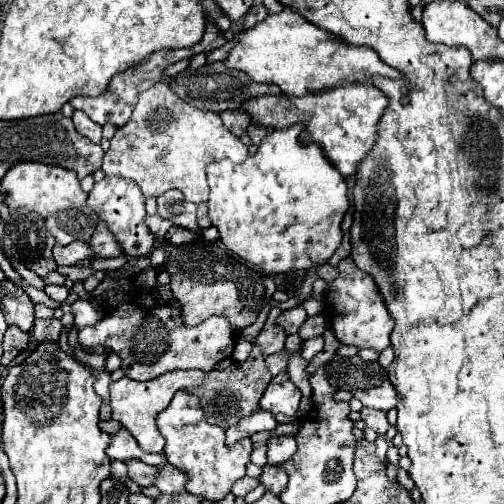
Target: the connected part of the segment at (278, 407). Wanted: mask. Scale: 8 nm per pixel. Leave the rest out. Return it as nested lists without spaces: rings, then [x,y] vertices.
[[[279,373],[277,377],[271,379],[269,387],[265,389],[259,405],[267,411],[271,411],[273,415],[287,415],[293,417],[297,413],[299,407],[299,399],[301,399],[301,391],[289,381],[287,373]]]

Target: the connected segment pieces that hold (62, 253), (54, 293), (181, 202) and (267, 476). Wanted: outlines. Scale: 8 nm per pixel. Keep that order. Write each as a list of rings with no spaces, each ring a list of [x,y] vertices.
[[[71,243],[67,247],[55,245],[53,247],[53,259],[57,265],[77,265],[79,261],[91,261],[95,259],[93,249],[89,247],[89,243]]]
[[[47,285],[45,293],[55,301],[55,303],[63,303],[69,297],[69,289],[63,285]]]
[[[167,191],[157,197],[157,213],[177,227],[199,233],[197,225],[197,205],[183,199],[181,191]]]
[[[265,465],[259,481],[269,491],[273,491],[275,495],[279,495],[287,487],[287,473],[285,473],[285,469],[281,465]]]

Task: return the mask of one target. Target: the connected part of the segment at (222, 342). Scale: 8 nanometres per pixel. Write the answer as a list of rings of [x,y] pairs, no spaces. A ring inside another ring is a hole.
[[[123,301],[109,309],[105,317],[79,331],[79,341],[85,347],[105,345],[123,361],[123,371],[129,379],[149,381],[175,369],[211,371],[215,363],[229,357],[235,347],[233,329],[227,317],[209,317],[197,327],[189,327],[181,319],[181,311],[171,305],[139,307],[135,301]]]

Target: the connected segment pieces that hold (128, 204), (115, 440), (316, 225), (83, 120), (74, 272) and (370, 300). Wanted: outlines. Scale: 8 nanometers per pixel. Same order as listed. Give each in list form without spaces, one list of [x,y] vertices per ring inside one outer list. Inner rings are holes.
[[[105,175],[89,191],[87,205],[99,215],[101,221],[105,221],[105,225],[115,235],[115,239],[123,245],[125,255],[129,255],[129,257],[145,257],[151,251],[151,247],[155,245],[155,235],[145,225],[145,217],[147,217],[147,213],[145,213],[145,197],[143,197],[139,185],[135,185],[135,181]]]
[[[121,429],[117,435],[111,437],[111,445],[105,449],[109,459],[119,459],[119,461],[129,461],[129,459],[139,459],[143,463],[149,465],[157,465],[161,467],[163,463],[167,463],[165,455],[155,455],[155,453],[145,453],[139,449],[137,441],[131,437],[131,433],[127,429]]]
[[[295,123],[287,129],[269,129],[267,135],[261,139],[259,143],[259,149],[257,153],[249,155],[243,163],[231,163],[229,159],[223,159],[223,161],[215,161],[211,165],[207,165],[207,181],[209,181],[209,187],[211,187],[211,197],[209,197],[209,219],[211,223],[219,229],[219,237],[221,241],[225,243],[227,249],[231,249],[233,253],[237,253],[239,257],[255,263],[257,267],[261,267],[263,271],[269,271],[269,273],[285,273],[285,271],[291,271],[291,269],[309,269],[313,267],[315,263],[319,265],[321,261],[325,263],[333,253],[335,249],[339,247],[341,243],[341,221],[343,221],[343,215],[347,213],[347,207],[349,207],[349,201],[347,201],[347,185],[345,185],[345,179],[341,177],[341,173],[335,169],[335,165],[331,165],[331,161],[325,157],[323,149],[321,147],[303,147],[299,143],[299,133],[303,131],[303,123]]]
[[[75,111],[71,119],[73,119],[73,123],[75,123],[75,129],[77,129],[81,135],[85,135],[87,139],[91,139],[93,143],[99,143],[99,141],[101,141],[101,127],[99,127],[95,121],[91,121],[83,111]]]
[[[57,267],[57,271],[71,281],[85,281],[93,273],[91,267]]]
[[[349,257],[341,259],[337,269],[339,269],[339,277],[329,281],[327,297],[325,297],[327,307],[331,309],[331,329],[335,331],[341,343],[349,343],[359,349],[369,347],[375,351],[383,351],[385,347],[389,347],[393,321],[387,313],[387,307],[383,305],[383,299],[379,297],[379,289],[375,289],[373,277],[357,269]]]

